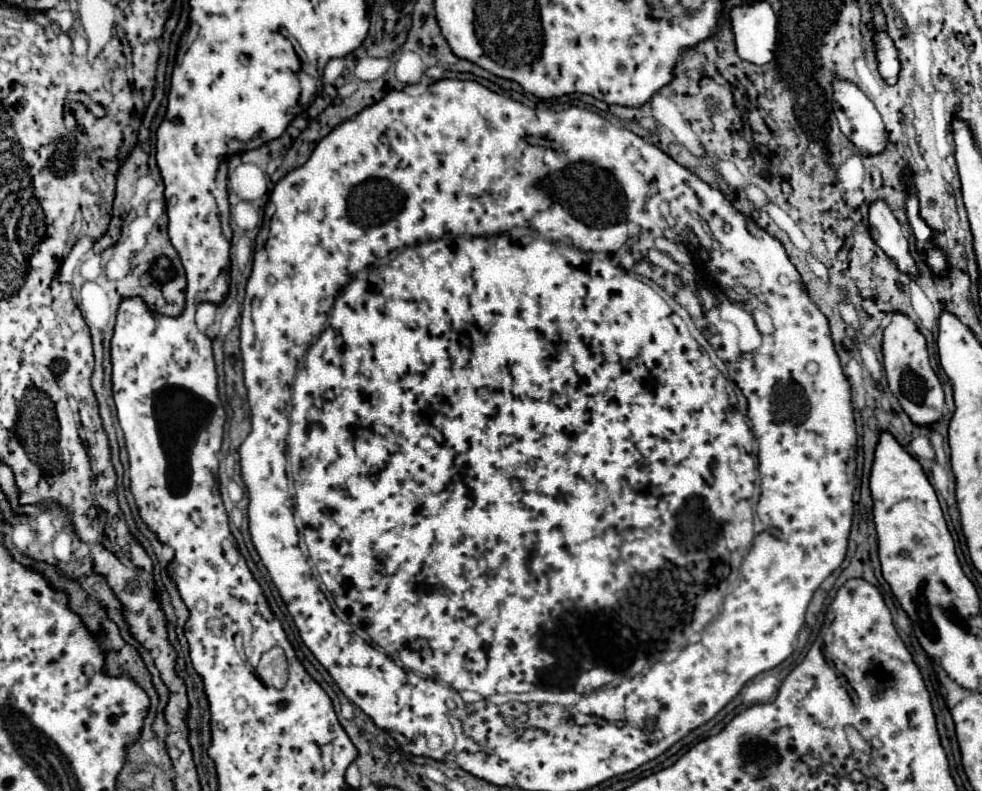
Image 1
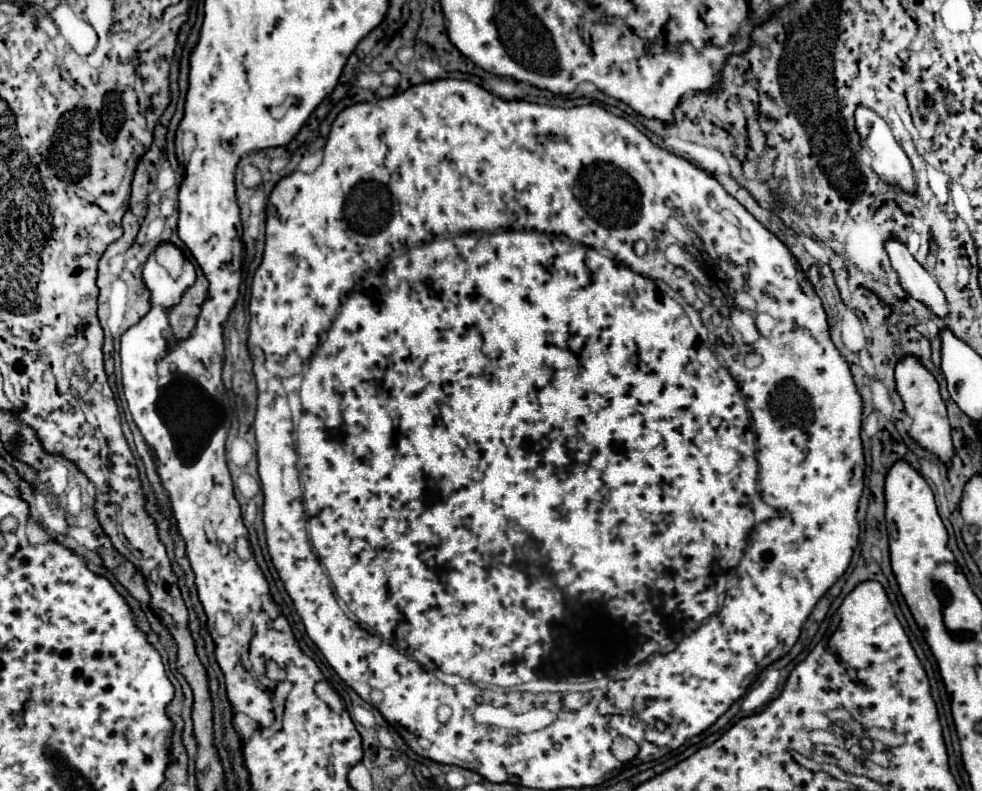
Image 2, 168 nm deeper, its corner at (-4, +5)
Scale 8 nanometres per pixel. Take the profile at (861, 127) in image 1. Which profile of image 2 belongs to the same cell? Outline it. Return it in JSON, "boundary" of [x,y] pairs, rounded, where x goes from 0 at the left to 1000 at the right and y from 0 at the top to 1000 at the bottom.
{"boundary":[[[873,133],[873,138],[871,138],[871,161],[873,161],[873,168],[877,173],[879,191],[883,191],[885,198],[887,198],[889,216],[899,229],[903,229],[907,234],[913,234],[920,241],[932,241],[930,214],[928,214],[928,206],[926,206],[926,198],[922,196],[922,191],[918,188],[918,183],[911,178],[911,173],[907,168],[907,161],[901,155],[901,150],[895,148],[889,138],[885,138],[881,133]]]}

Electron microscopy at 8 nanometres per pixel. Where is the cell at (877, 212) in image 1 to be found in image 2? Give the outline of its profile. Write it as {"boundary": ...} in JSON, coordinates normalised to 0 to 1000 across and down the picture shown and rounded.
{"boundary":[[[905,300],[901,317],[905,320],[907,335],[915,348],[918,363],[924,368],[924,373],[940,381],[952,398],[962,401],[964,398],[964,381],[952,353],[940,340],[938,332],[932,330],[932,325],[926,320],[924,310],[920,310],[913,300]]]}

